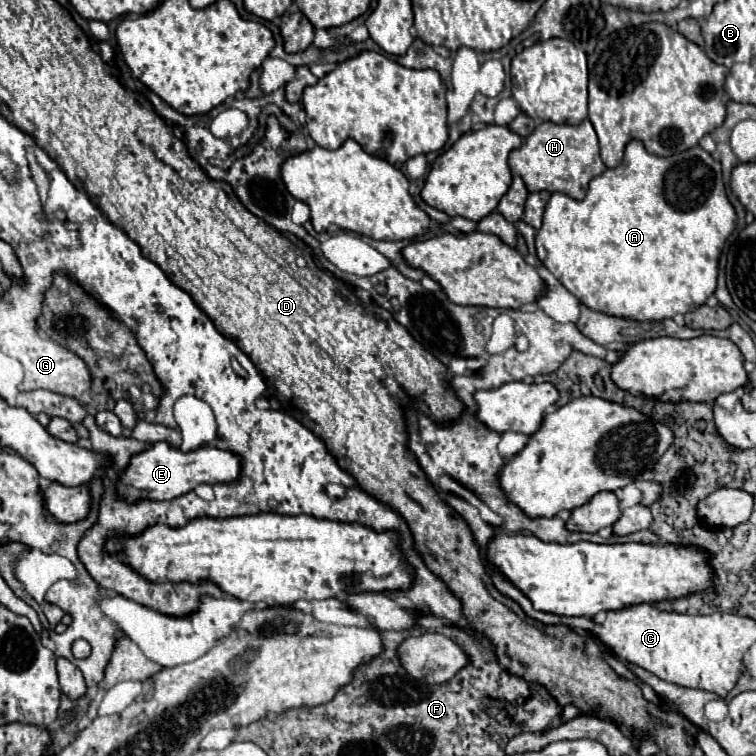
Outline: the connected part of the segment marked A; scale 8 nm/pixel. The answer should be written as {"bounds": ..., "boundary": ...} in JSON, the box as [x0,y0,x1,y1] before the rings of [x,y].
{"bounds":[536,141,736,321],"boundary":[[[630,141],[624,149],[624,159],[618,167],[606,169],[602,175],[594,177],[590,181],[590,189],[586,193],[586,197],[582,201],[576,201],[564,193],[552,193],[550,201],[546,203],[546,211],[544,211],[544,219],[542,219],[542,227],[536,233],[536,253],[538,259],[542,261],[542,265],[572,293],[576,295],[586,307],[606,313],[606,315],[614,315],[614,317],[626,317],[626,319],[634,319],[634,321],[662,321],[668,317],[674,317],[676,313],[688,313],[698,309],[700,305],[706,303],[706,299],[714,293],[716,289],[716,279],[718,279],[718,259],[720,259],[720,251],[728,239],[728,235],[734,231],[736,227],[736,211],[732,207],[732,203],[726,197],[726,189],[724,189],[724,181],[722,181],[722,169],[720,169],[720,161],[716,161],[710,153],[706,153],[700,145],[670,155],[670,157],[658,157],[652,155],[644,149],[644,145],[640,141]]]}

